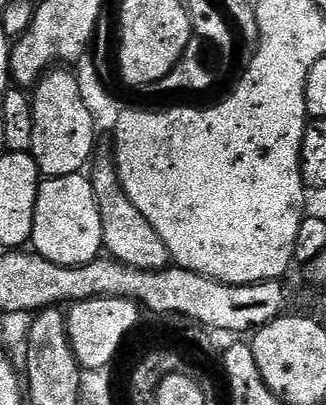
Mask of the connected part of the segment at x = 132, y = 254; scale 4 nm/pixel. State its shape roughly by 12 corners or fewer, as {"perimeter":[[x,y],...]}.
{"perimeter":[[114,158],[89,178],[106,254],[139,271],[164,270],[165,241],[125,193]]}

